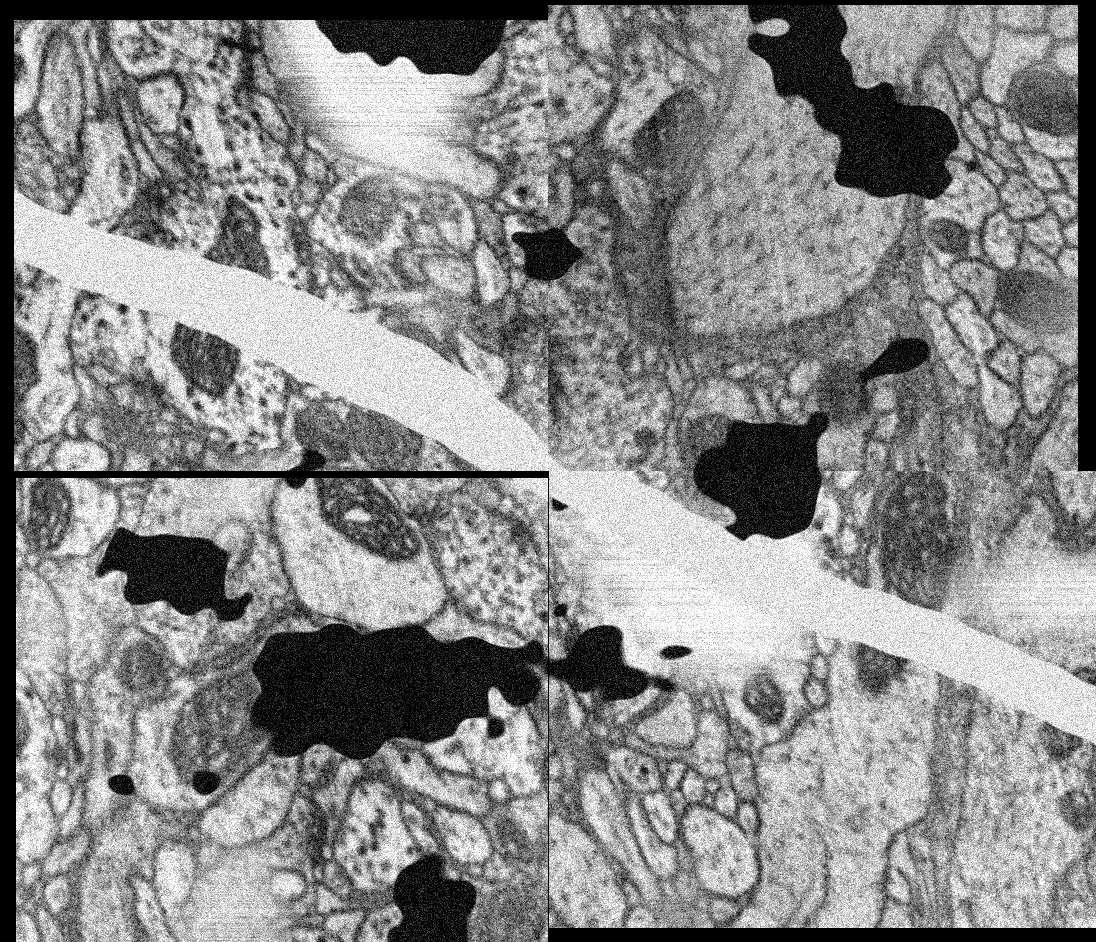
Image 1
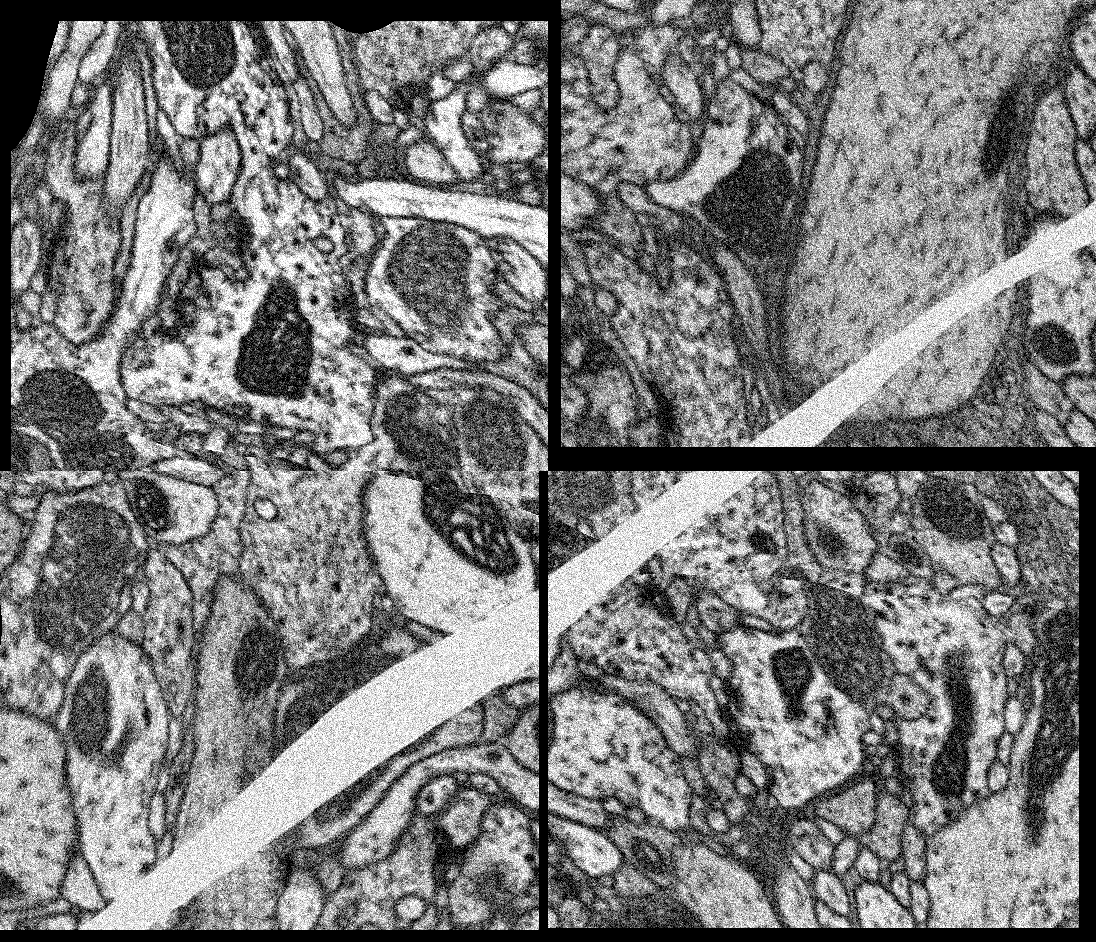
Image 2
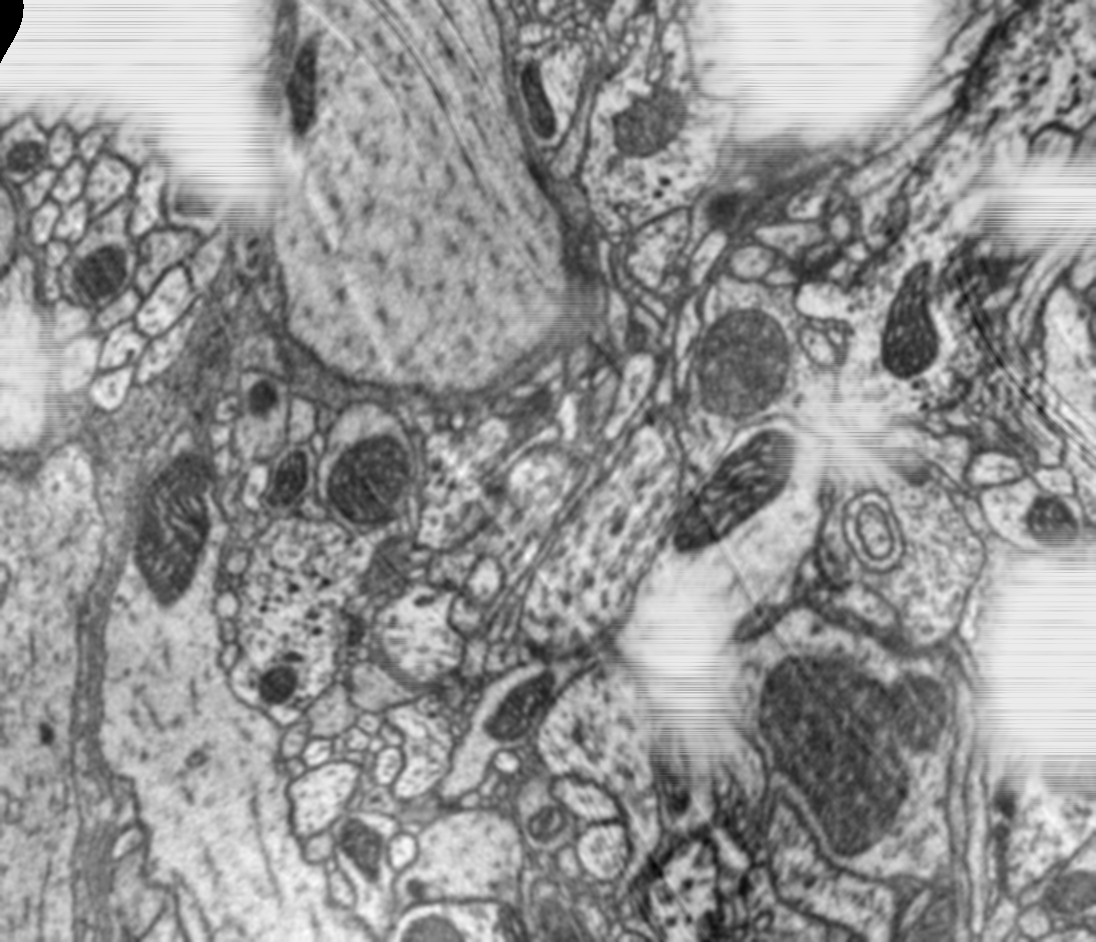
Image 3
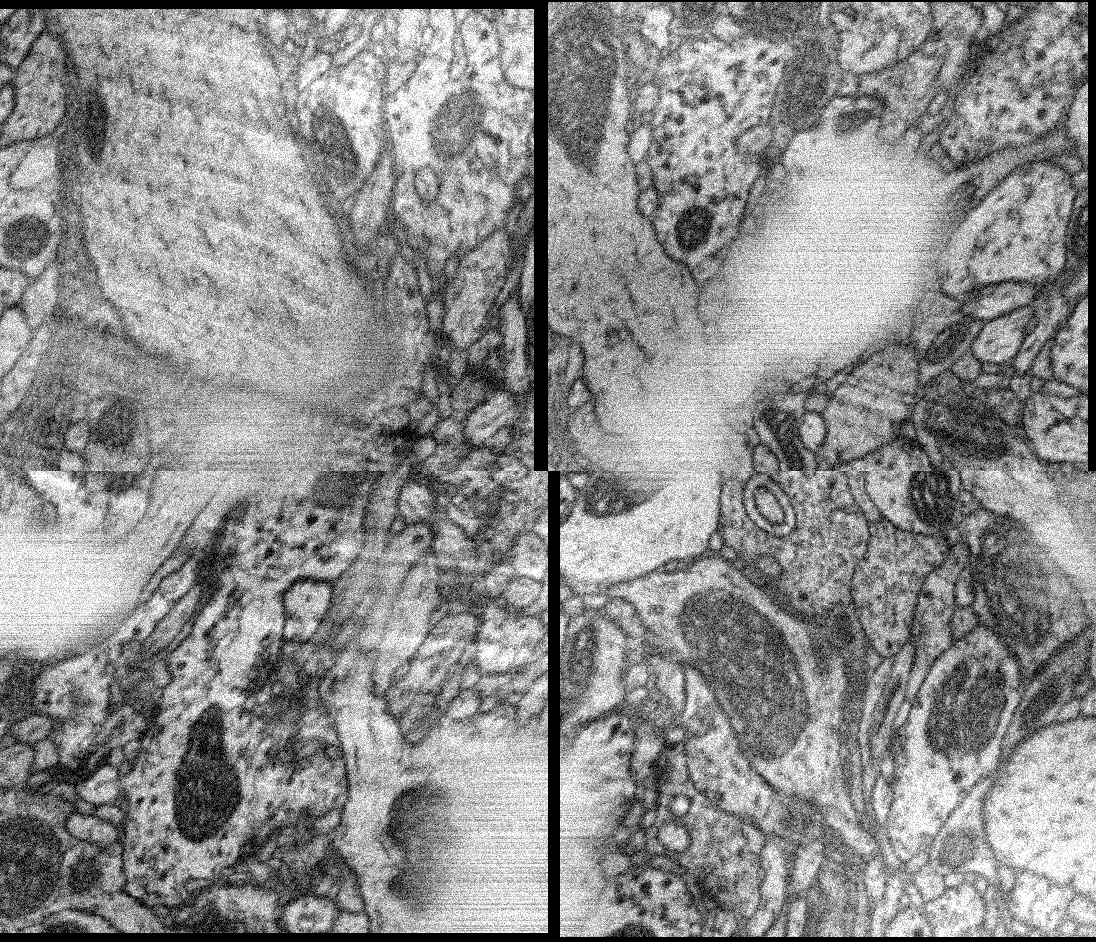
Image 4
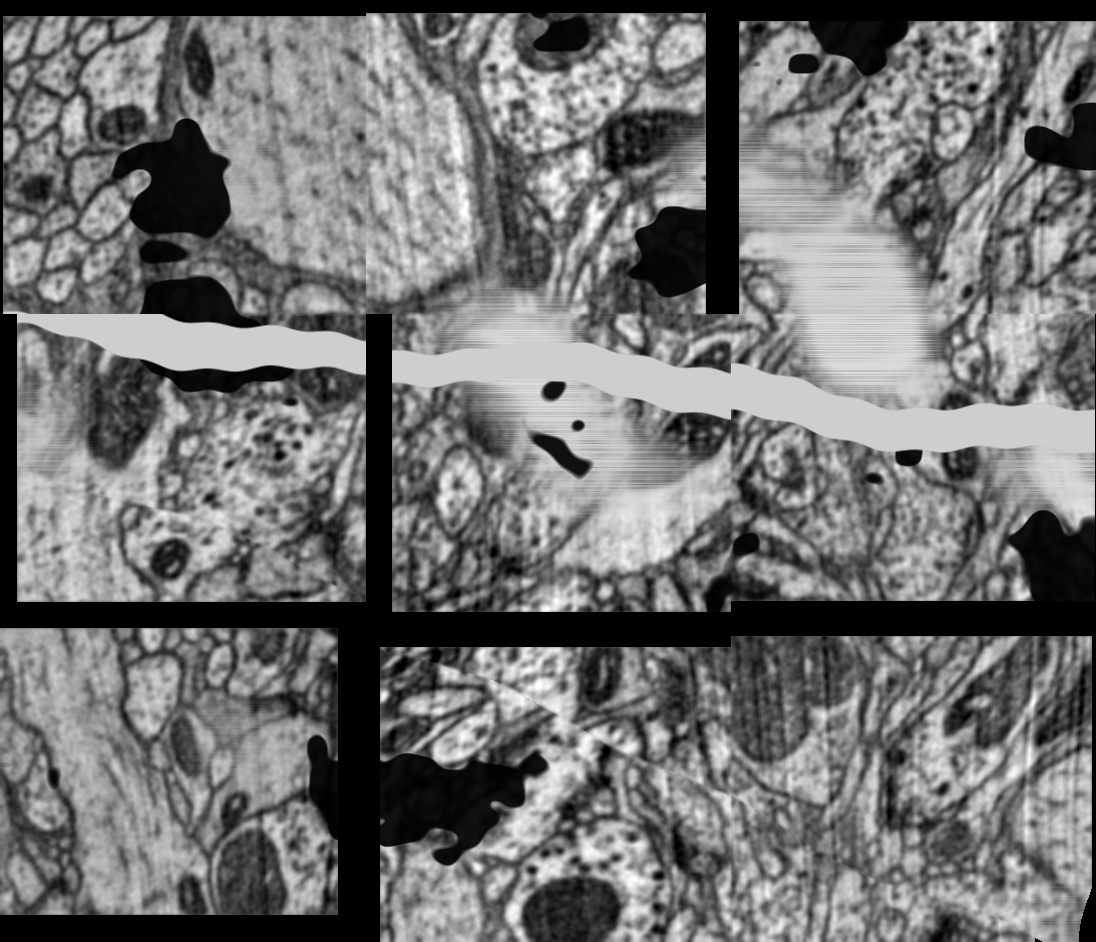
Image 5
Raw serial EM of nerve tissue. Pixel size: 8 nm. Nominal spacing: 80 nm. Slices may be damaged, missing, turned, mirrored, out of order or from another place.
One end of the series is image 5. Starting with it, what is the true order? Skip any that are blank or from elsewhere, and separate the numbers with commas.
5, 3, 4, 1, 2

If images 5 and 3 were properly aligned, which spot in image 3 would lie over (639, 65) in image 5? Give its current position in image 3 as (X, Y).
(716, 146)

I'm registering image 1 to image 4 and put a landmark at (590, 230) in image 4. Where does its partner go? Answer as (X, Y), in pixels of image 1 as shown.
(877, 724)

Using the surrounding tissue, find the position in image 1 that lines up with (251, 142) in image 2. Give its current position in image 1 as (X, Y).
(200, 73)

